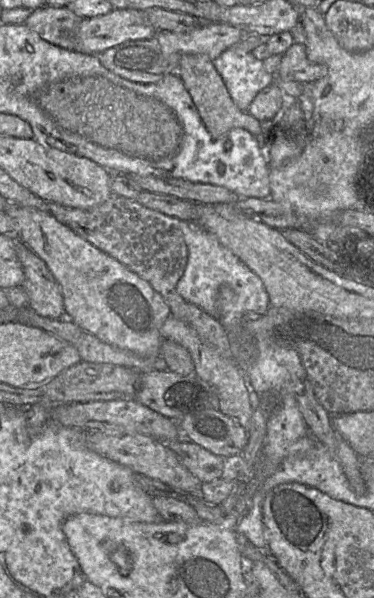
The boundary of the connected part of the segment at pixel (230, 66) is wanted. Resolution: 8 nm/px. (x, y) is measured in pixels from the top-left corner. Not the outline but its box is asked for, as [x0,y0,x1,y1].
[213,45,276,112]

